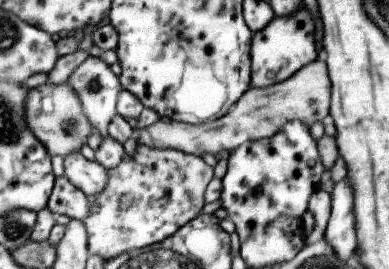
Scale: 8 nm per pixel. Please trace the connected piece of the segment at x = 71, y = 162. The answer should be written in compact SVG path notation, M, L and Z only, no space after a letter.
M70 152L63 158L63 176L86 196L96 196L106 186L106 169L95 160L86 160L80 152Z

